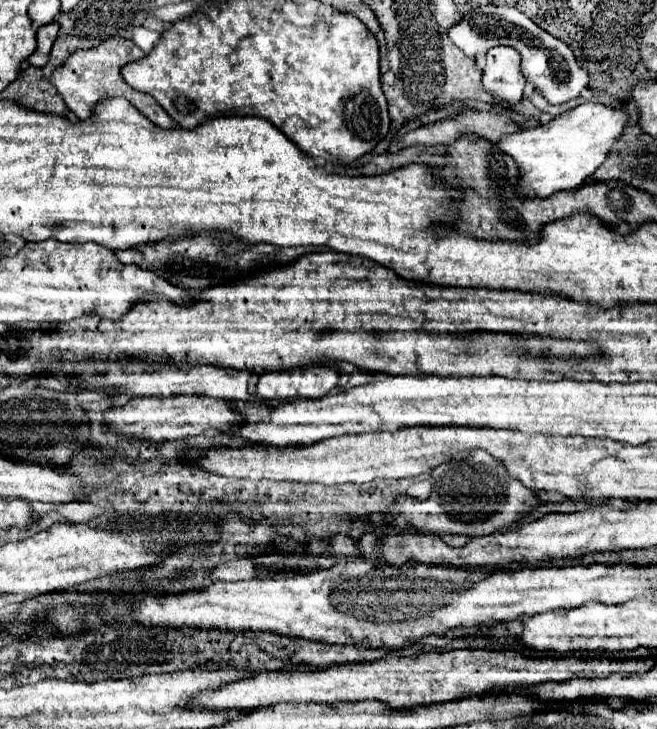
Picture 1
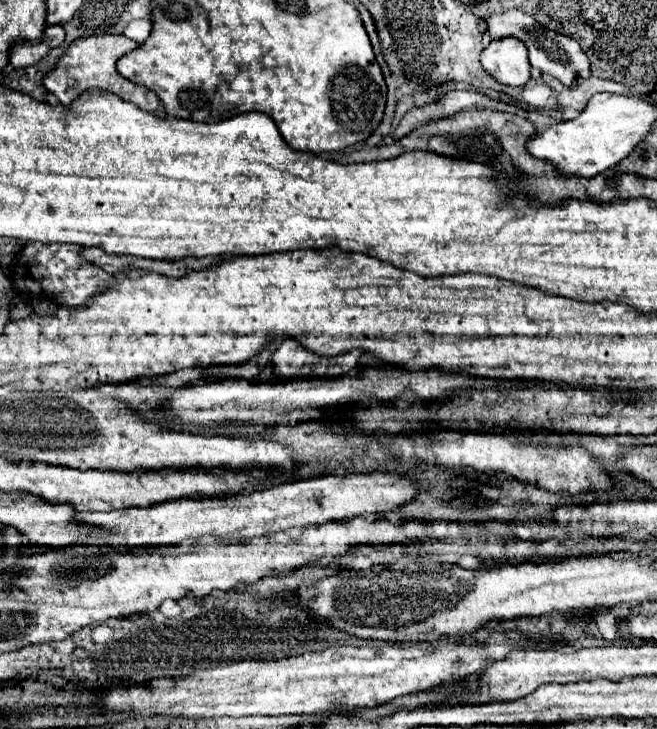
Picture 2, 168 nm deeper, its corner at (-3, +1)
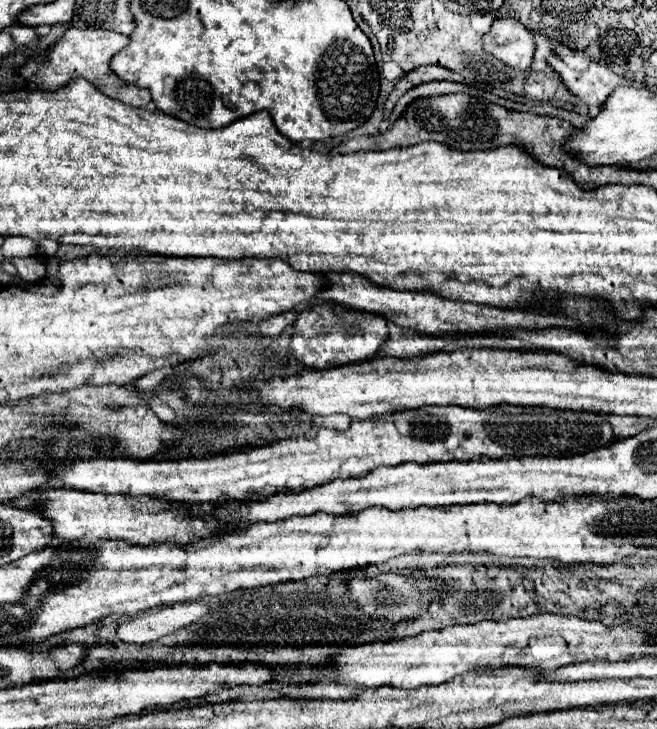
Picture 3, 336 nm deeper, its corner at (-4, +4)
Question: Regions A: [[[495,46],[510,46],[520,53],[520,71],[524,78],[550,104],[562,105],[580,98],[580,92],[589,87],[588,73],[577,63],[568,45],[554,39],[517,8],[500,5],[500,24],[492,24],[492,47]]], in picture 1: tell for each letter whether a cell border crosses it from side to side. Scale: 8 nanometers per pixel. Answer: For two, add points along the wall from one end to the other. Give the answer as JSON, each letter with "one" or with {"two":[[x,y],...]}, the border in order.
{"A":"one"}

